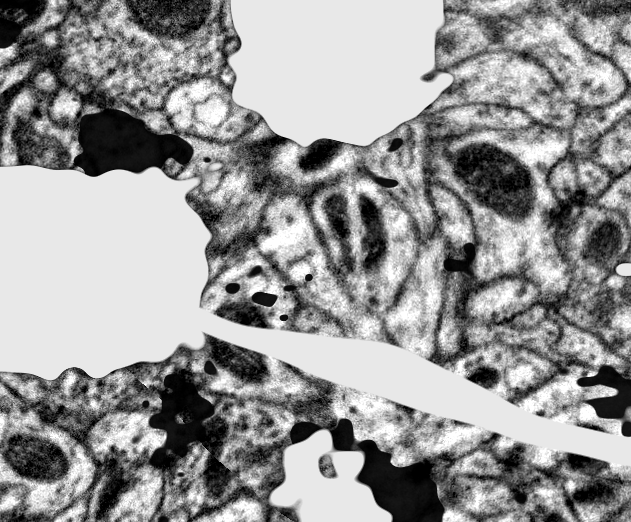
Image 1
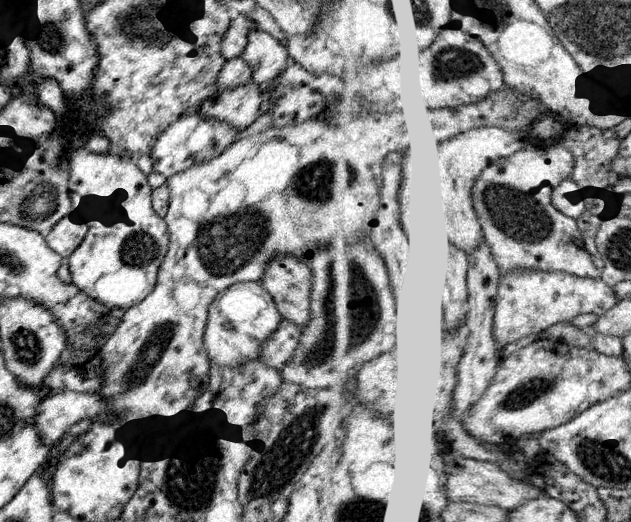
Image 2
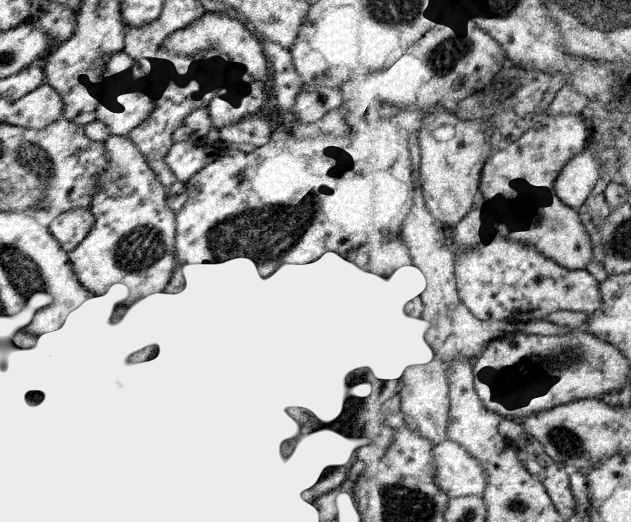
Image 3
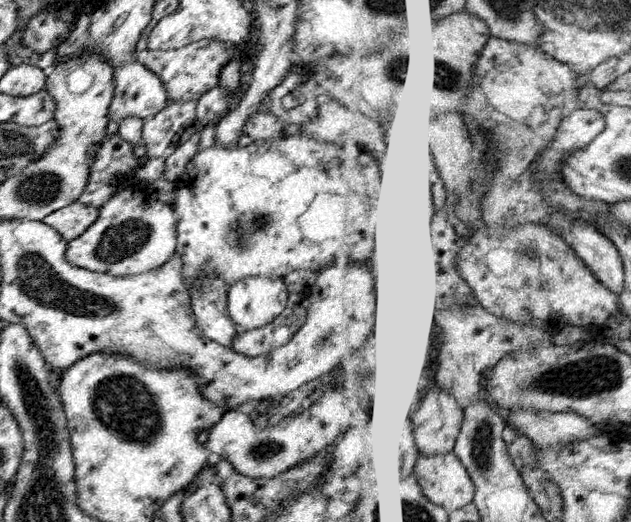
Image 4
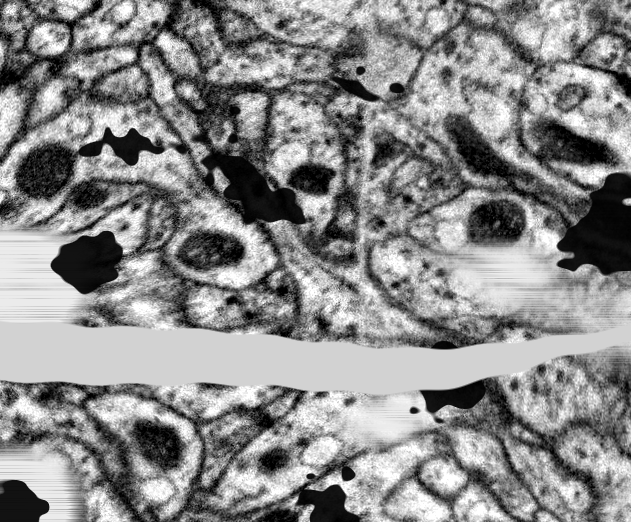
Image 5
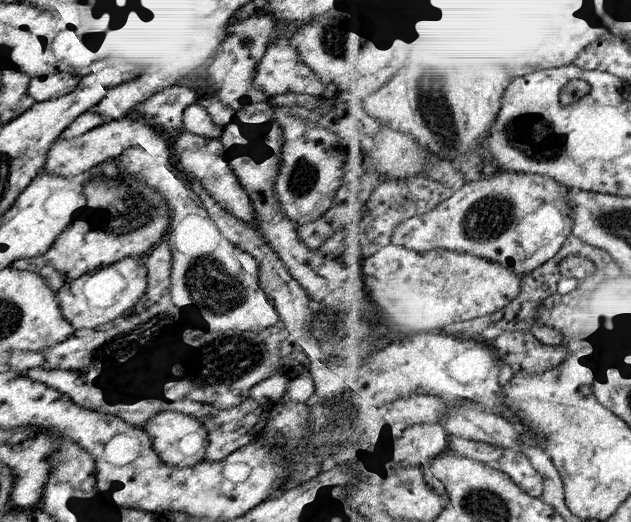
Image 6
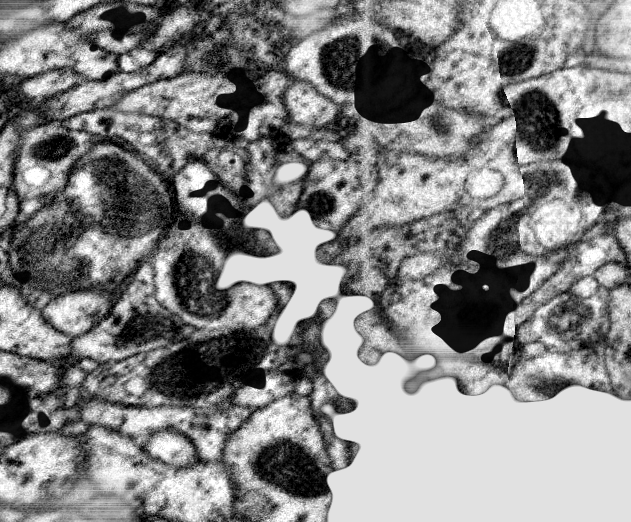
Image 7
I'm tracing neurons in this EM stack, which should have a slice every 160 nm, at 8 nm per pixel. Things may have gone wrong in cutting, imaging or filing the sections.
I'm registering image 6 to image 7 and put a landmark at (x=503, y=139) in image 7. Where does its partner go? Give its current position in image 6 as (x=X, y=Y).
(x=490, y=109)

